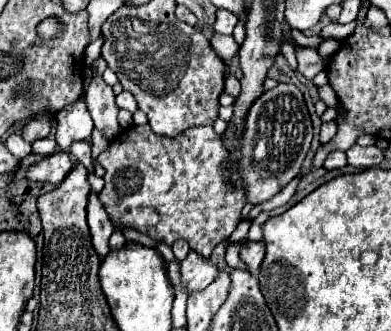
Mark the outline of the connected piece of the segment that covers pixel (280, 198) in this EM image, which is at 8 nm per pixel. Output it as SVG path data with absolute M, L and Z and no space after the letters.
M297 175L295 179L291 179L291 181L287 183L287 187L285 187L281 193L277 193L273 199L269 199L269 201L259 203L257 207L253 207L251 213L249 213L249 219L255 219L255 217L259 215L259 211L271 211L271 209L275 209L275 207L285 205L285 203L293 197L293 193L295 193L295 189L297 189L297 185L299 185L299 179L301 179L301 175Z

